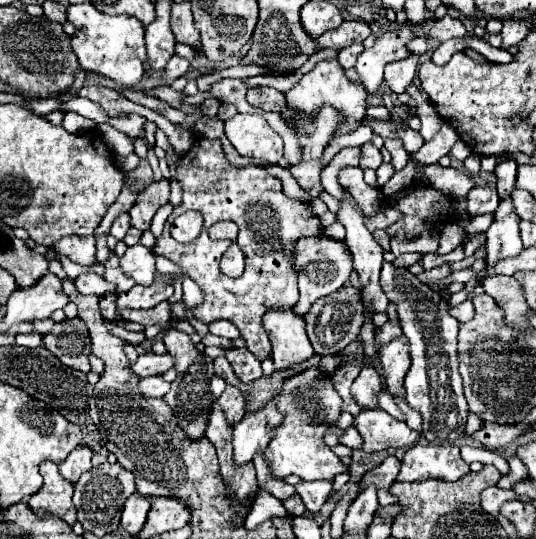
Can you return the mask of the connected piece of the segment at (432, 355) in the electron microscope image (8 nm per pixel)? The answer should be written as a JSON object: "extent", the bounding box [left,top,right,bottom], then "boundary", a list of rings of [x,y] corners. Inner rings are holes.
{"extent":[380,264,468,442],"boundary":[[[392,264],[382,266],[380,284],[396,304],[402,332],[410,340],[412,366],[406,374],[406,402],[410,408],[418,410],[424,418],[422,436],[428,442],[454,442],[464,434],[464,424],[468,418],[468,404],[462,392],[462,380],[456,362],[456,336],[458,320],[448,314],[448,304],[436,292],[428,292],[414,274],[406,268],[396,268]]]}

